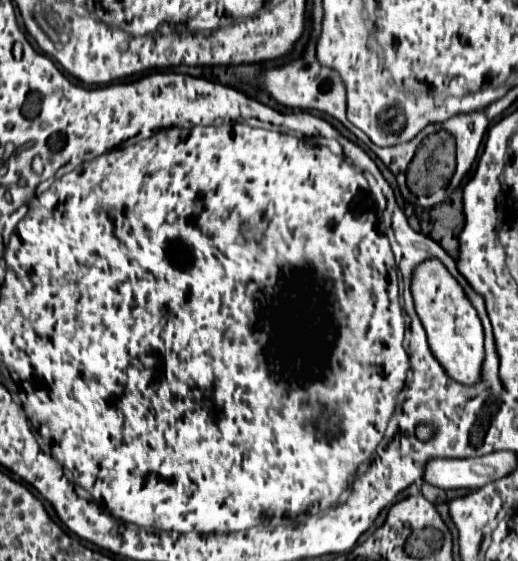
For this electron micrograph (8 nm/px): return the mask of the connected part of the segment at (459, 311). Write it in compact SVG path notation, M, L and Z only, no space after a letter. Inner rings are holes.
M430 258L414 268L410 288L416 314L428 334L428 344L434 358L452 380L466 386L478 384L482 380L484 364L484 328L462 286L450 278L448 268L438 258Z

